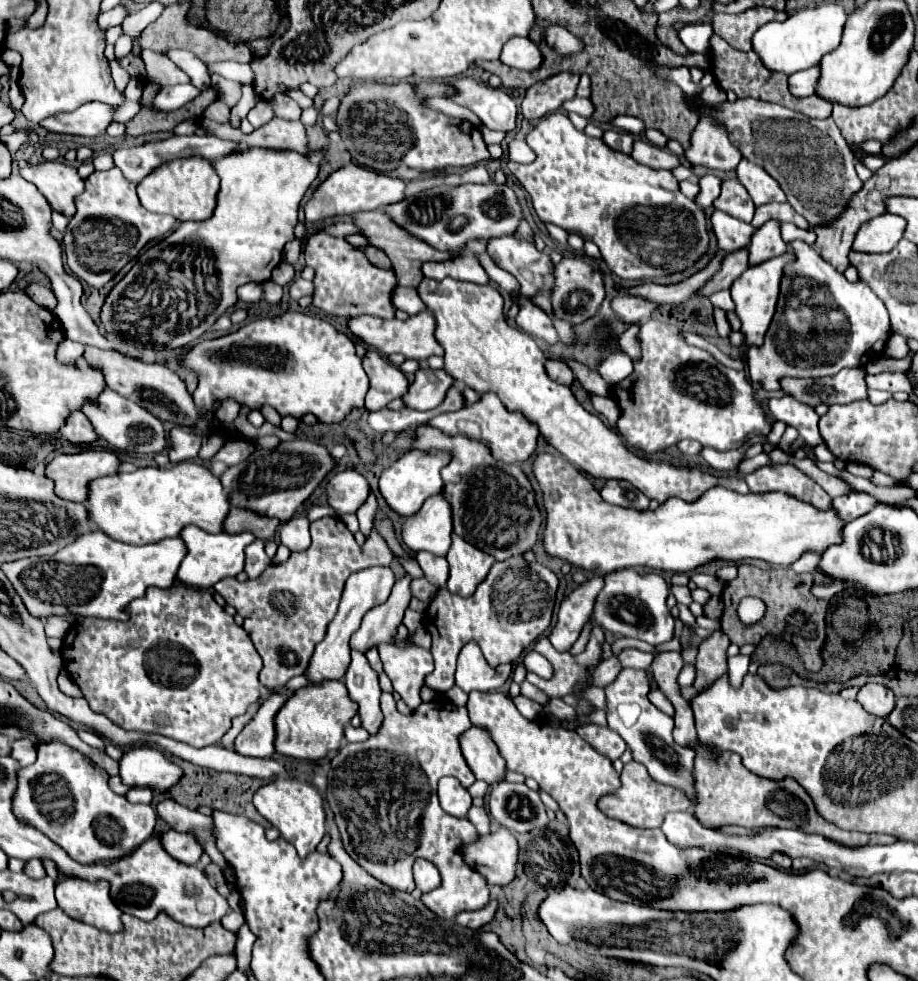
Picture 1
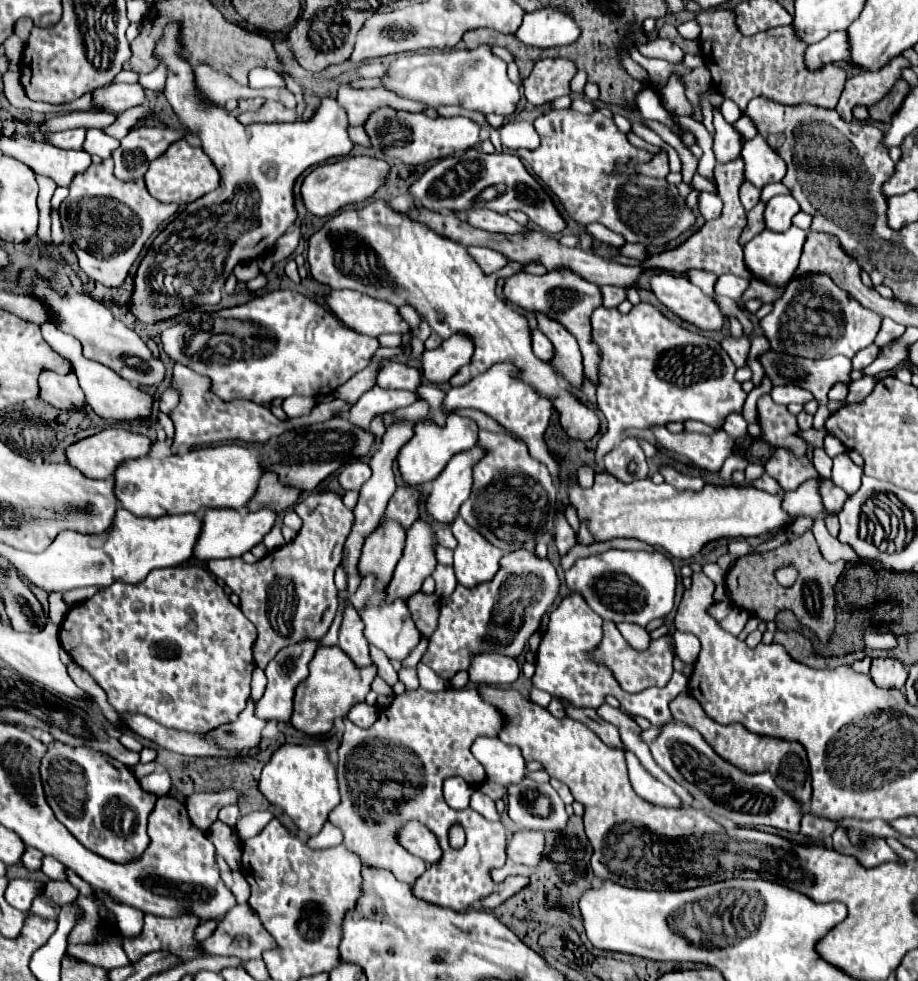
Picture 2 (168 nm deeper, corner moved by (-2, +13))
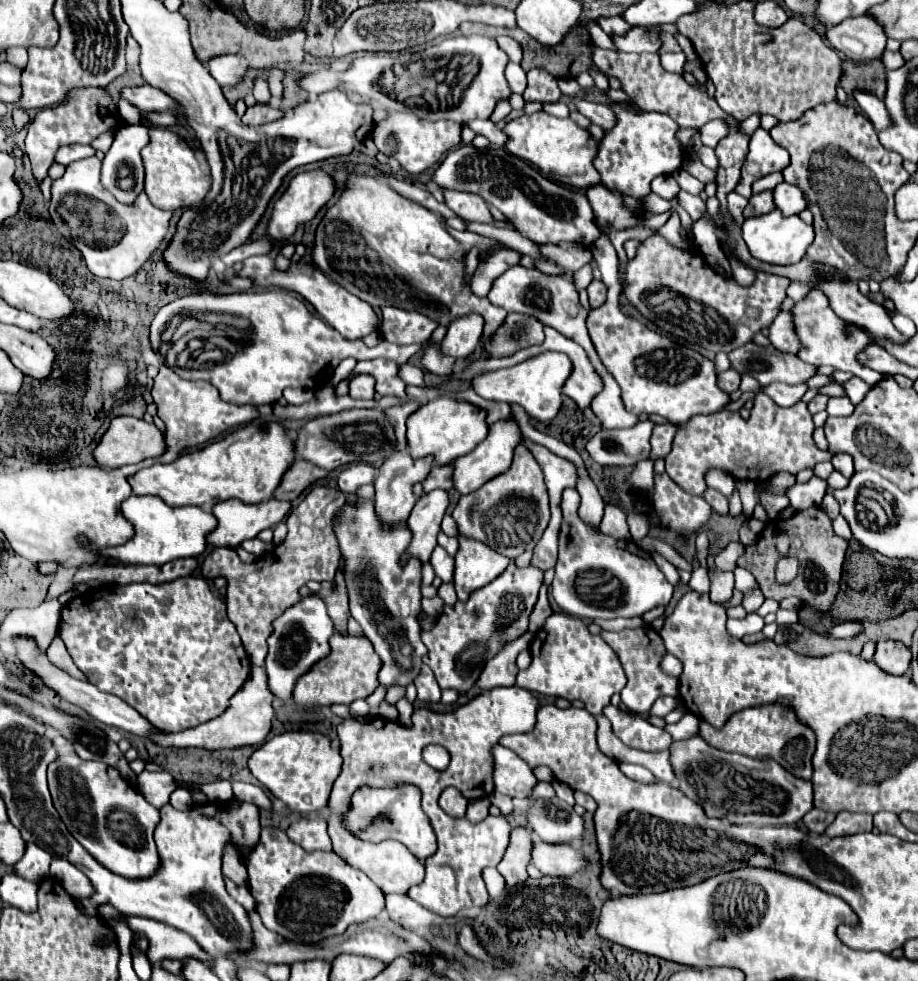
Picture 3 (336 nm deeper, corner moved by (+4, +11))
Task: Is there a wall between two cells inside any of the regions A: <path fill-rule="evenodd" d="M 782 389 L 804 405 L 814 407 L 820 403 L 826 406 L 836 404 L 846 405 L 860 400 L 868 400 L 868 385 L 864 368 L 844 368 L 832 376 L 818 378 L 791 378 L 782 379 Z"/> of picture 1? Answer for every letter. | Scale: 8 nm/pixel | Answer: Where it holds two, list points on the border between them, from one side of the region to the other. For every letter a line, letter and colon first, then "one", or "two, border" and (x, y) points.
A: one

